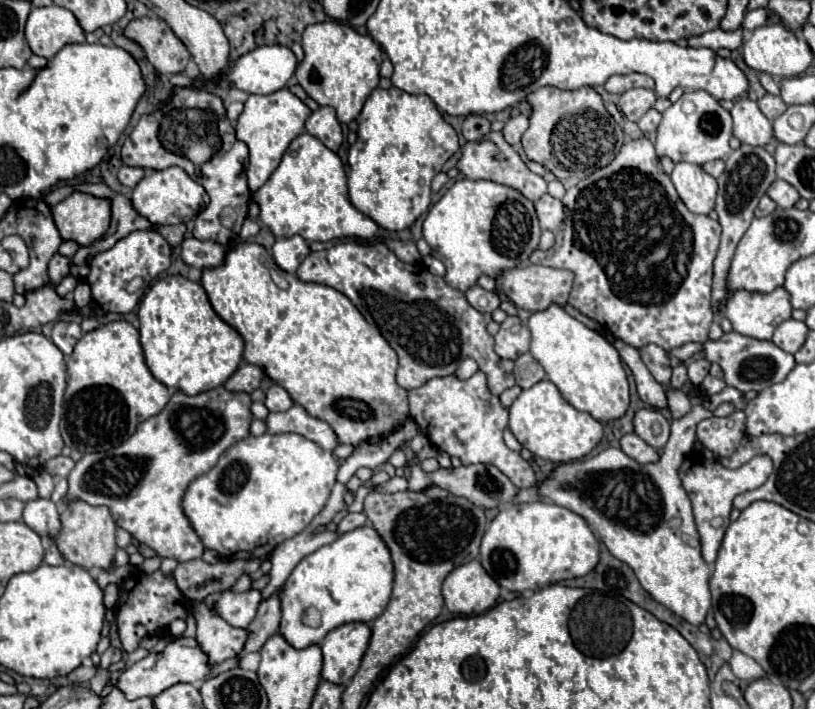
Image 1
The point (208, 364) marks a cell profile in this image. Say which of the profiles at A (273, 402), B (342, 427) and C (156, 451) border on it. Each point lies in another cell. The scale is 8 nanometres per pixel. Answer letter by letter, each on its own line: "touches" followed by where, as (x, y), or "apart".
A: apart
B: touches (223, 319)
C: touches (198, 393)

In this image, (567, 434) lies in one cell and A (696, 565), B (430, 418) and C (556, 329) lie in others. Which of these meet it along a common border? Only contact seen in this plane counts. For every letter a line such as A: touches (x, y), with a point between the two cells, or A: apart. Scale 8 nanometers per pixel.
A: touches (576, 459)
B: touches (508, 417)
C: touches (572, 405)

